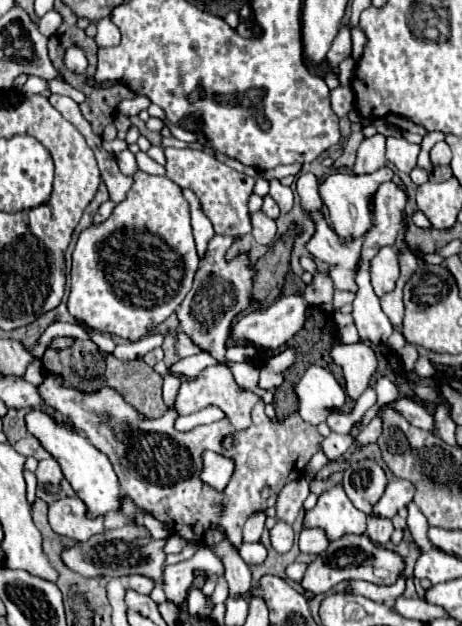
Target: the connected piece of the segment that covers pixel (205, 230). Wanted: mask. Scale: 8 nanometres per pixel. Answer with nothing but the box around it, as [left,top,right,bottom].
[183,190,215,258]

